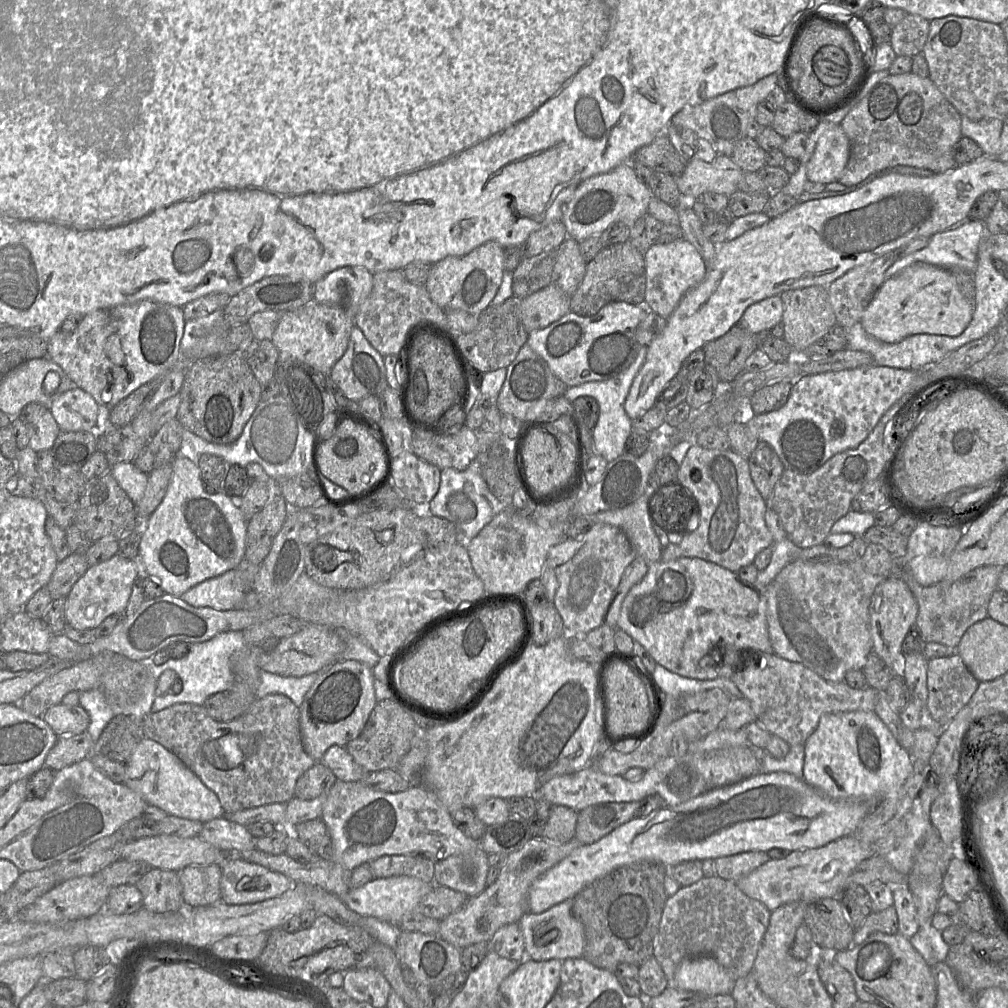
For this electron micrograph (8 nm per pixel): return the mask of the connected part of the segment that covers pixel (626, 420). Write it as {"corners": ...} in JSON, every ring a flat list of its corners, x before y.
{"corners":[[642,347,634,362,622,373,608,380,587,382,578,386,568,387,564,397,573,402,578,397,590,396,597,400,599,418,593,429,595,454,604,457,608,463,625,454,625,443,633,430,633,422,627,415,624,403,631,384,645,362,647,347]]}

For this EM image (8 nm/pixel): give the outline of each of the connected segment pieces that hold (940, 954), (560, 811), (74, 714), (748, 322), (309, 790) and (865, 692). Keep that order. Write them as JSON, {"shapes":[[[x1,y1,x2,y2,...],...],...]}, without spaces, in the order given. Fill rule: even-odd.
{"shapes":[[[932,925,919,927,909,941,930,967,945,962,950,946,943,940,942,931]],[[551,806,542,838,565,843,574,838,578,812,566,806]],[[62,703,50,707,42,716,58,737,81,734,90,722,87,711,80,705]],[[772,296,750,305,743,313,740,324,754,334,771,330,782,322,783,302,780,296]],[[316,761,312,767,297,779,294,797,301,800,316,798,322,793,327,793,337,780,328,767]],[[756,651,743,652,743,664,729,679,750,702,757,722,771,735,779,736,790,745,805,744,825,713,874,711,880,692,870,686,854,689,844,681,830,682,800,663,774,653]]]}

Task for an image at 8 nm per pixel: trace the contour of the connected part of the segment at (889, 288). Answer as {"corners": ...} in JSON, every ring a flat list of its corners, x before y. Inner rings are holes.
{"corners":[[915,262,886,278,865,309,860,323,876,339,897,343,916,334,958,336,969,325,973,312,973,301,962,293,951,271]]}

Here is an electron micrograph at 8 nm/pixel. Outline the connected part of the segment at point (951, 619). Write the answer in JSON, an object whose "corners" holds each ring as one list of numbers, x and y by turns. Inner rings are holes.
{"corners":[[897,554,892,556,890,576,903,580,916,598,918,614,915,626,919,628,924,642,937,642,956,648,969,627,988,617,988,605,992,594,998,589,1002,569,1002,566,981,566,957,580,942,580,931,586,923,586,914,578,905,554]]}

